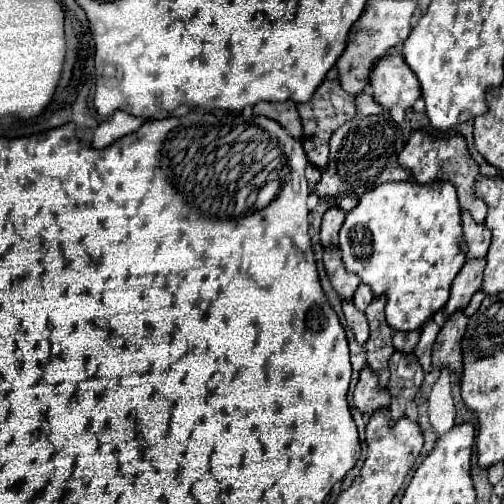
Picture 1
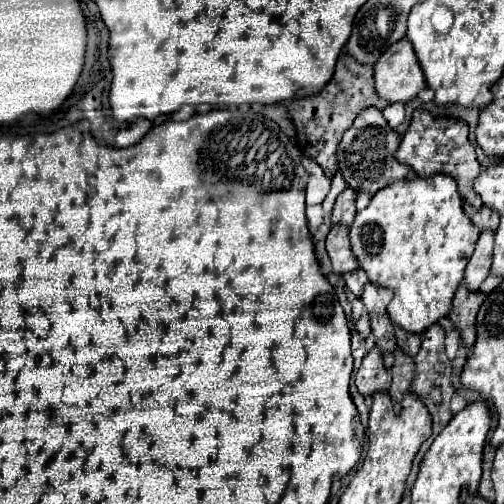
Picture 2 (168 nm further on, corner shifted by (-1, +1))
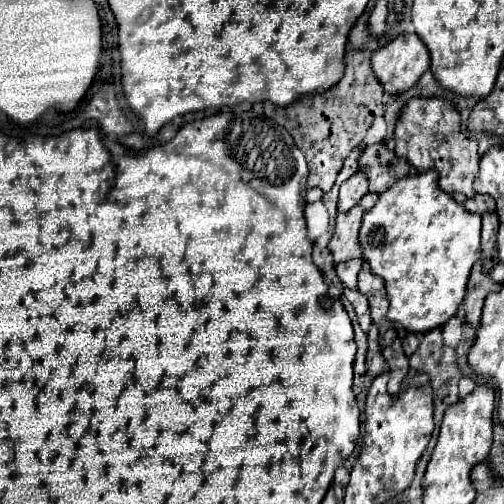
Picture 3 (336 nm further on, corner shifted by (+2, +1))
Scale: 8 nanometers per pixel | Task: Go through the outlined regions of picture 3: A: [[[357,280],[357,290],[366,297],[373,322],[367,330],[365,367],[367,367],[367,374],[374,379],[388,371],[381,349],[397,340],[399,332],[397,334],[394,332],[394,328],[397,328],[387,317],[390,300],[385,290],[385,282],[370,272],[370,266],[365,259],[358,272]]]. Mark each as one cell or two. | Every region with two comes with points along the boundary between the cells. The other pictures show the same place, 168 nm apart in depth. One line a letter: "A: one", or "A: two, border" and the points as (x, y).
A: two, border (373, 322), (378, 331), (378, 343), (382, 347)

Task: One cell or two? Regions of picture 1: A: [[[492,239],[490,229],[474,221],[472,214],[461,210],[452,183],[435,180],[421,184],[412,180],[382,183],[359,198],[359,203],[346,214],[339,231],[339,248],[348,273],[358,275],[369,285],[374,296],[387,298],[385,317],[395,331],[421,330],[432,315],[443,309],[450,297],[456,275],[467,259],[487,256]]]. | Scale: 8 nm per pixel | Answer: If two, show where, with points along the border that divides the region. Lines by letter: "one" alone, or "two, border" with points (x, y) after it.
A: two, border (461, 210), (460, 223), (467, 249), (467, 258)

